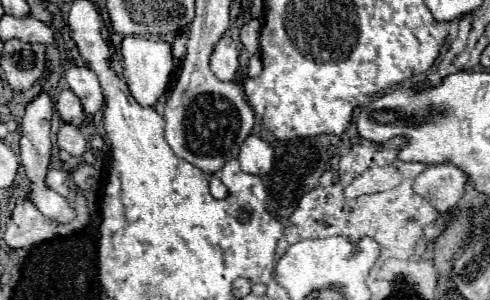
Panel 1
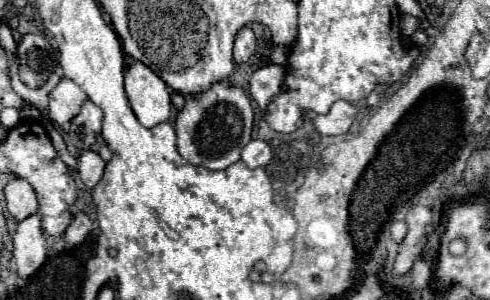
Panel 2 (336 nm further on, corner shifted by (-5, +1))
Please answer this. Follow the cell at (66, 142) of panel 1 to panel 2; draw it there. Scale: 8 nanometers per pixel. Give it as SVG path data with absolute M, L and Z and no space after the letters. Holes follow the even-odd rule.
M81 151L77 161L79 161L79 177L81 177L81 181L85 183L87 189L93 189L101 181L107 163L95 151Z

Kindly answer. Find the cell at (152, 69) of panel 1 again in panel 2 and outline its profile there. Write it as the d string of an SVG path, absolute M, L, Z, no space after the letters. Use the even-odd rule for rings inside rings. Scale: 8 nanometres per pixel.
M135 61L125 73L129 105L143 127L155 127L171 117L171 91L149 67Z

